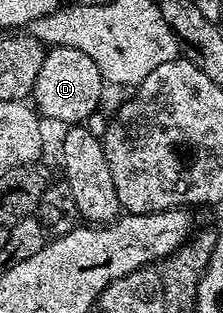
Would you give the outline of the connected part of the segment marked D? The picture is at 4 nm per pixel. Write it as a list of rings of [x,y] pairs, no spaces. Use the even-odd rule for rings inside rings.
[[[52,47],[44,54],[30,97],[41,118],[61,121],[64,127],[76,127],[99,110],[96,108],[104,97],[104,85],[104,72],[90,55],[82,55],[82,51],[68,47]]]

